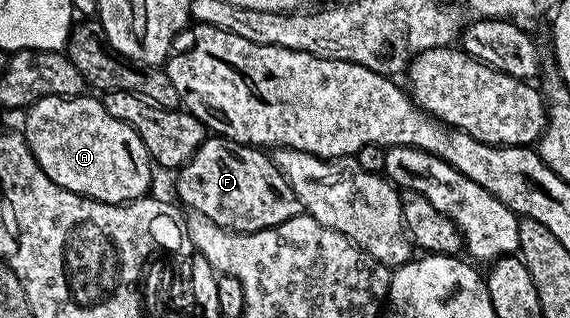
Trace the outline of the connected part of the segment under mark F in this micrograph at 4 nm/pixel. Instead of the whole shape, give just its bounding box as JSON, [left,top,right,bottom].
[176,137,303,231]

